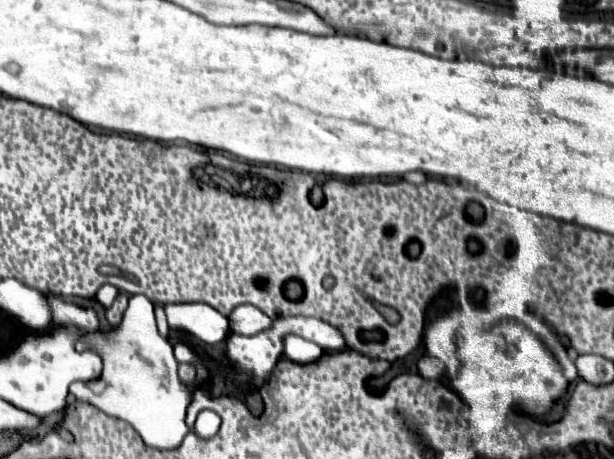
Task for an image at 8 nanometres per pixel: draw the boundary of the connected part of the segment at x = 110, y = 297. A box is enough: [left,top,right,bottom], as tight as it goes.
[96,285,118,307]

